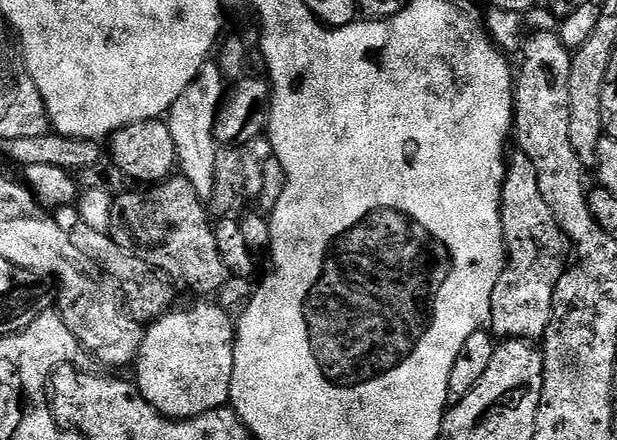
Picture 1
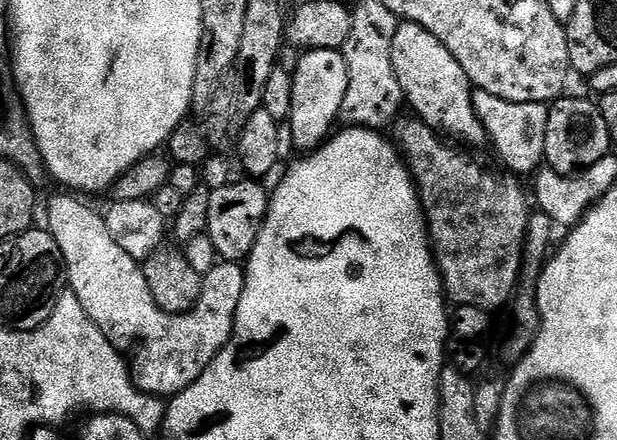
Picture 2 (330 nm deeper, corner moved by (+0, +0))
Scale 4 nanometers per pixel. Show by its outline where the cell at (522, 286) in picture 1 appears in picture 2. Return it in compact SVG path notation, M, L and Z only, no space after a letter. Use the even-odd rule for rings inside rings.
M400 22L394 34L392 64L407 107L412 107L419 119L461 145L489 143L486 130L474 110L472 81L466 70L458 66L458 58L454 58L454 54L450 54L434 34L430 34L430 30Z

